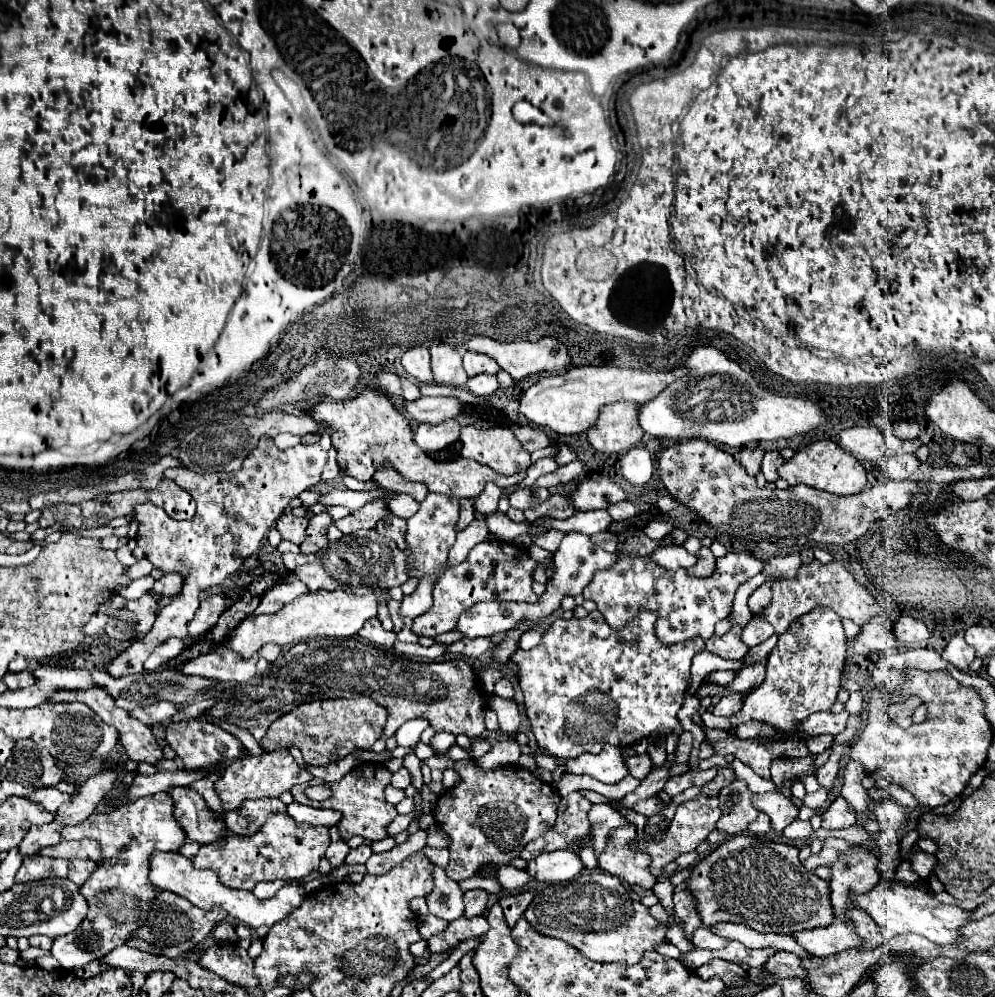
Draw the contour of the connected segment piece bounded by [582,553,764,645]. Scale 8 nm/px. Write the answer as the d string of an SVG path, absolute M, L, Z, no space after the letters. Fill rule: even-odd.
M728 553L726 557L716 559L716 569L710 577L690 577L684 569L668 571L658 567L648 557L620 557L612 569L598 571L582 595L598 605L598 611L614 629L626 627L640 609L654 611L658 615L658 621L654 623L658 639L664 645L674 645L692 637L710 639L714 635L714 625L730 615L736 589L750 577L758 575L762 567L764 563L754 555Z

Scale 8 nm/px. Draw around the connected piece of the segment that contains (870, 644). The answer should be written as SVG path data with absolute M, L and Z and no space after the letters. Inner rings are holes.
M870 623L862 627L862 633L856 637L854 651L856 653L878 653L878 651L892 651L898 647L894 639L894 625L892 623Z

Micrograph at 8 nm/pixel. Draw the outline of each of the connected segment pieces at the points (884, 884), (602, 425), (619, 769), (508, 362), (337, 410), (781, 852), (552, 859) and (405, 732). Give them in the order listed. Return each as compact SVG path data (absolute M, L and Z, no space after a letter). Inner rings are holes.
M882 879L870 891L866 891L862 895L850 893L848 897L850 897L850 907L866 911L878 925L890 929L894 935L914 933L914 935L926 937L928 941L932 941L936 945L958 945L958 943L962 943L964 935L960 933L960 929L972 921L970 911L966 911L958 905L940 903L934 895L930 895L918 887L898 883L898 881L884 881Z
M622 401L622 403L604 407L598 423L586 431L590 445L602 453L620 453L620 451L628 451L628 449L636 447L644 437L644 431L638 425L638 413L640 413L640 405L632 403L632 401Z
M606 743L598 755L584 753L576 759L566 761L564 771L574 773L574 775L590 775L608 785L614 785L628 775L622 749L614 747L610 743Z
M472 337L464 347L470 349L470 351L478 351L478 353L484 353L484 355L492 357L514 379L524 379L524 377L534 375L534 373L554 373L556 375L556 373L572 367L572 359L568 355L568 349L560 341L556 341L554 337L542 337L536 343L532 343L532 341L498 343L498 341L488 339L488 337Z
M366 385L360 395L356 395L354 399L348 399L348 401L320 401L318 405L310 407L308 413L316 423L326 425L324 433L328 433L332 437L332 445L338 451L336 461L338 461L340 471L358 481L372 479L372 475L388 463L406 481L424 483L428 487L428 491L436 491L436 493L450 495L450 497L454 495L454 497L474 499L482 493L484 485L490 481L496 483L498 487L506 489L524 479L524 471L506 477L506 475L492 471L490 467L482 467L480 463L462 459L462 457L456 461L446 461L446 463L438 463L438 461L430 459L414 443L414 439L412 439L414 431L412 431L408 419L400 413L400 409L396 409L390 403L386 393L382 393L380 389L376 389L372 385Z
M738 835L726 839L718 845L710 855L706 855L698 865L692 867L692 875L688 879L688 889L696 897L698 911L704 925L714 925L722 921L744 923L746 927L762 933L794 933L802 929L824 927L834 921L832 903L830 903L830 887L826 881L806 871L798 861L798 847L784 843L770 843L750 835Z
M552 851L532 859L526 871L538 881L562 883L578 877L584 871L584 863L576 851Z
M412 719L406 721L398 731L396 731L396 743L398 747L414 747L420 741L420 733L428 727L426 719Z

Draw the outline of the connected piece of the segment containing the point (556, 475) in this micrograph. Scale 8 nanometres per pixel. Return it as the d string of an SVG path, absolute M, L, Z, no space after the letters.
M572 461L568 465L558 467L554 473L548 473L548 475L538 477L534 485L548 489L548 487L554 487L554 485L560 485L560 483L568 483L568 481L580 477L580 475L584 475L584 465L580 461Z

